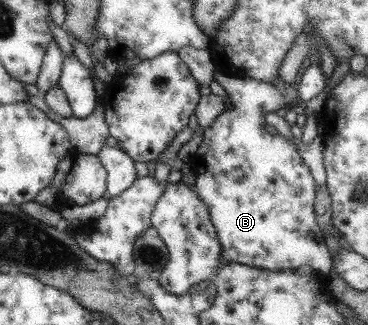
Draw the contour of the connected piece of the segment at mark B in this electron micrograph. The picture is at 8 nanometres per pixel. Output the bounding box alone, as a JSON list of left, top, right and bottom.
[194,71,333,275]

